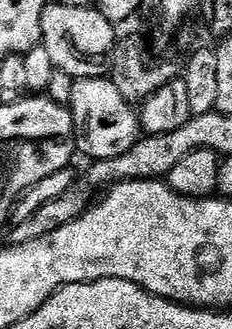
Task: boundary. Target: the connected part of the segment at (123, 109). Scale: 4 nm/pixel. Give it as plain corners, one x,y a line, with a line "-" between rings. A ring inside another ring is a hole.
82,77
77,80
78,83
70,91
70,100
68,106
70,114
74,117
74,138
79,152
91,155
91,160
111,159
120,157
120,153
128,153
132,145
136,145
140,138
140,115
136,110
135,104
129,103
116,89
116,85
106,77

